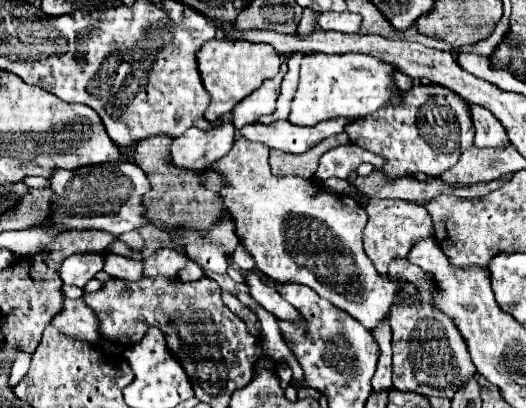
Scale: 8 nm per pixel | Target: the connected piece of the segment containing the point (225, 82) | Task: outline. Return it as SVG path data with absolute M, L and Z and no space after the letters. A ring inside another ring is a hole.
M215 37L203 45L197 53L197 69L203 81L203 87L211 95L211 103L205 111L205 119L209 123L219 121L221 117L227 117L231 109L243 101L247 95L251 95L255 89L263 85L265 79L271 79L279 73L281 55L271 49L271 45L259 45L249 41L231 41L225 37Z

